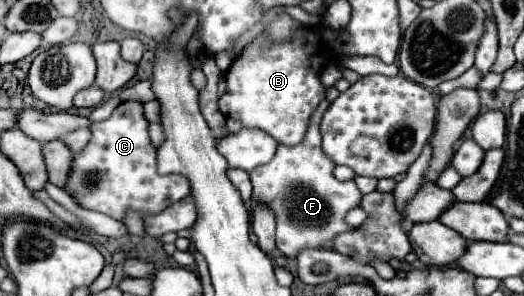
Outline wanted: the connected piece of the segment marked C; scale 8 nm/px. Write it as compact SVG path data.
M120 103L112 117L92 125L92 141L76 155L66 191L86 209L100 211L118 221L128 209L140 215L158 213L190 193L190 183L182 175L160 175L156 169L156 149L150 145L148 121L142 117L142 103Z

